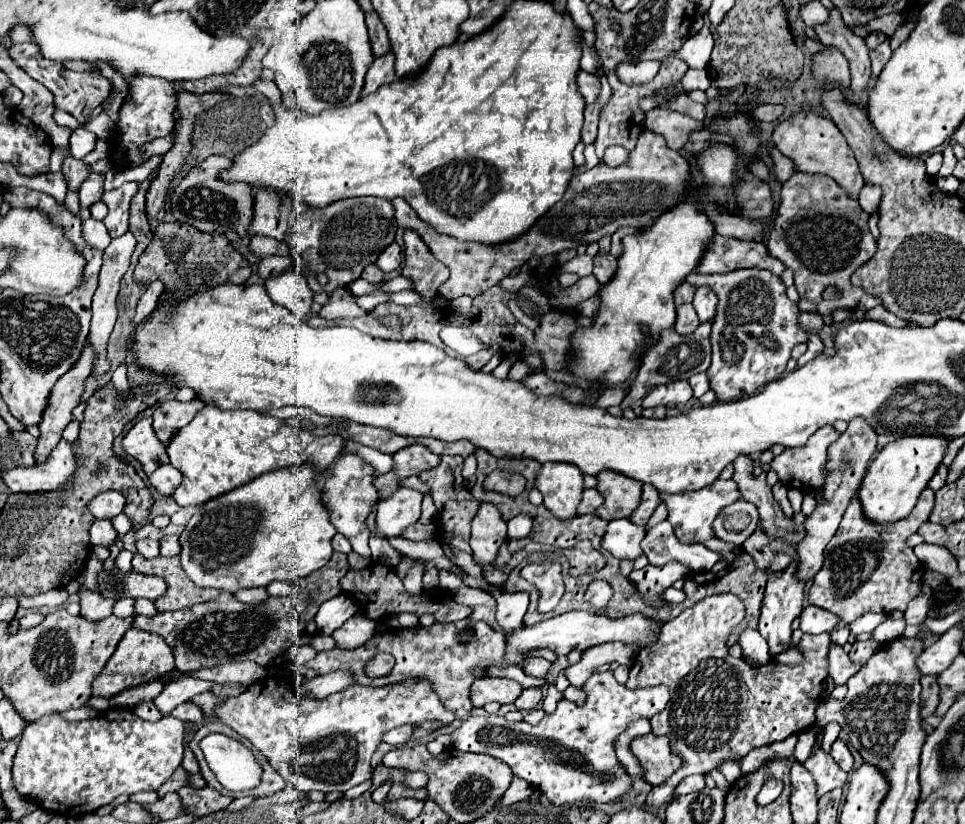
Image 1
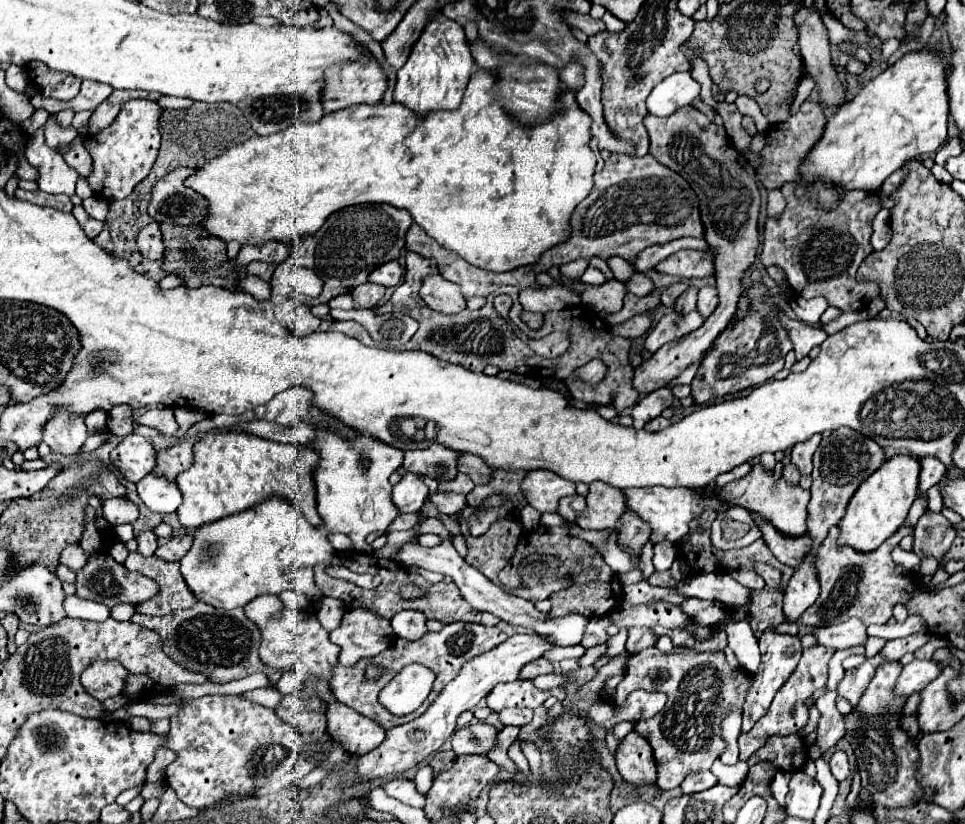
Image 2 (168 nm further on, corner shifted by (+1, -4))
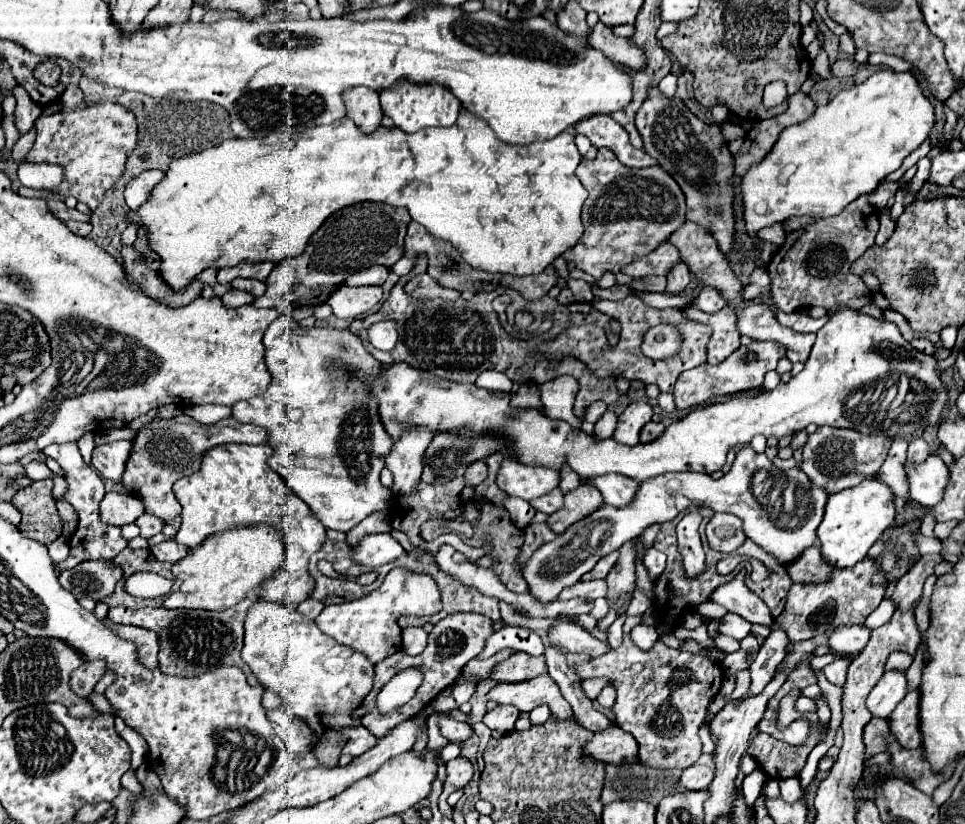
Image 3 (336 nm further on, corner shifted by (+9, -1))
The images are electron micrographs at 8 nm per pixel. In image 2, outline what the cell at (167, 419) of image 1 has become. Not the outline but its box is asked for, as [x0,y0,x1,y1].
[138,407,180,435]

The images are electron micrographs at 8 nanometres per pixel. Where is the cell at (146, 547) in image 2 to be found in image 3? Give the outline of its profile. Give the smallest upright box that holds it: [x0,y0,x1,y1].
[136,514,166,538]

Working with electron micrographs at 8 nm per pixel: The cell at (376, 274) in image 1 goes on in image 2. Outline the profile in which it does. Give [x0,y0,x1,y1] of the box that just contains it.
[352,283,384,309]

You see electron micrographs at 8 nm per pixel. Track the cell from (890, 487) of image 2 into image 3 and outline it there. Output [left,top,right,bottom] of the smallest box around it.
[818,478,894,568]

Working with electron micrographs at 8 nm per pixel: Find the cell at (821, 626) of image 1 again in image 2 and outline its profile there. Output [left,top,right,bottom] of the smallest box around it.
[812,619,866,649]

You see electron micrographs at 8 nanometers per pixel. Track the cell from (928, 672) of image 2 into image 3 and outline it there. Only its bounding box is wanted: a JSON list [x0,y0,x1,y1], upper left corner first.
[866,672,906,718]

